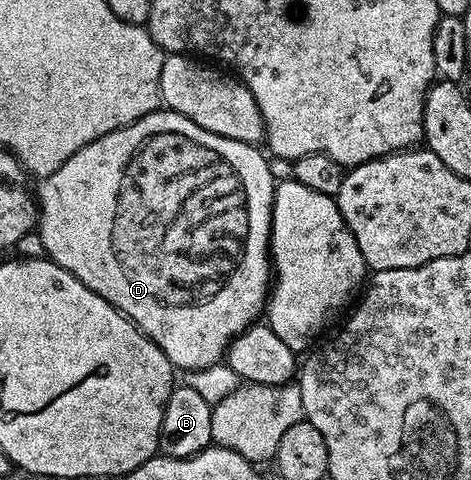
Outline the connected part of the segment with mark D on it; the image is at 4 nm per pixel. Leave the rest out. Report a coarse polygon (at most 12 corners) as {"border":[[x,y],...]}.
{"border":[[160,107],[37,182],[49,260],[174,365],[272,284],[258,145]]}

